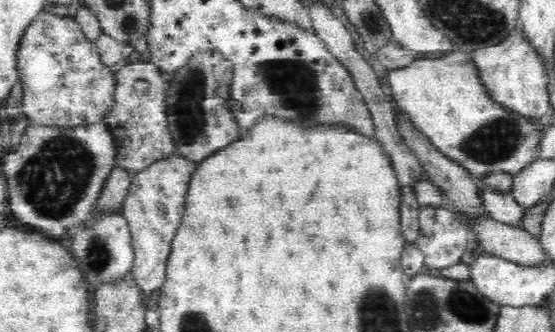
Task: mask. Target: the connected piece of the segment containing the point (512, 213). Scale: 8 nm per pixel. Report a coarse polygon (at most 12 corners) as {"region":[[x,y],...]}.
{"region":[[477,178],[477,196],[489,216],[519,226],[524,207],[510,191]]}

